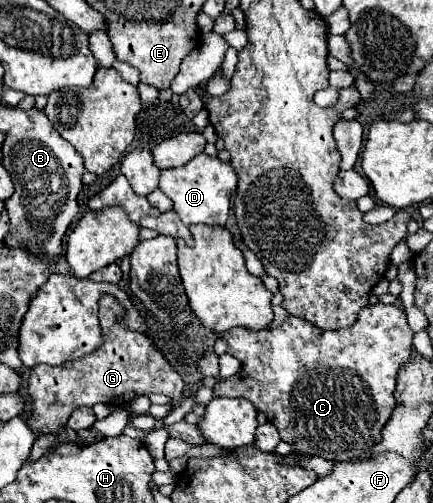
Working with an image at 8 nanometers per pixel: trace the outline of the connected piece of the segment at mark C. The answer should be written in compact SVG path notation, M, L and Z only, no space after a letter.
M369 304L365 306L361 312L359 312L359 318L355 320L353 326L349 328L343 328L343 330L321 330L321 328L315 328L313 324L309 324L307 320L303 318L297 318L297 316L291 316L287 314L281 306L273 306L275 310L275 318L263 328L263 330L249 330L249 328L231 328L229 332L223 334L223 340L227 344L227 354L235 356L237 360L241 360L241 370L227 378L225 382L221 384L215 384L215 396L243 396L247 400L251 400L255 404L255 408L259 412L263 412L267 416L267 420L279 430L281 434L281 440L285 442L291 442L295 446L295 452L301 452L305 456L323 456L327 460L335 460L335 462L347 462L351 458L357 458L357 456L363 456L367 450L371 450L375 444L379 444L381 440L381 430L385 426L385 422L389 420L393 408L395 408L395 398L393 398L393 392L395 392L395 386L397 386L397 374L399 370L403 368L403 364L407 364L409 360L409 352L411 352L411 340L413 340L413 332L407 324L407 316L403 312L403 308L399 306L383 306L383 304Z

